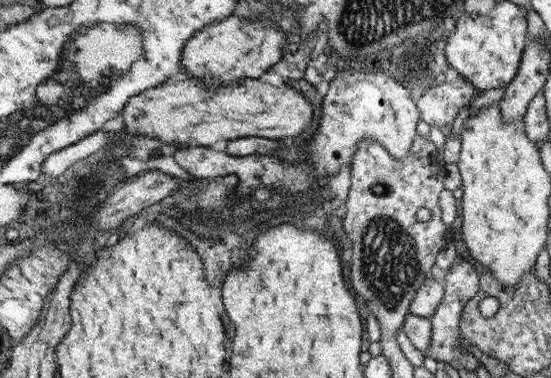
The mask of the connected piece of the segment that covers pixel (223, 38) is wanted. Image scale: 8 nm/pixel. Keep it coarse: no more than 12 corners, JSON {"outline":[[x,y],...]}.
{"outline":[[229,16],[183,48],[187,76],[257,80],[281,60],[271,22]]}

